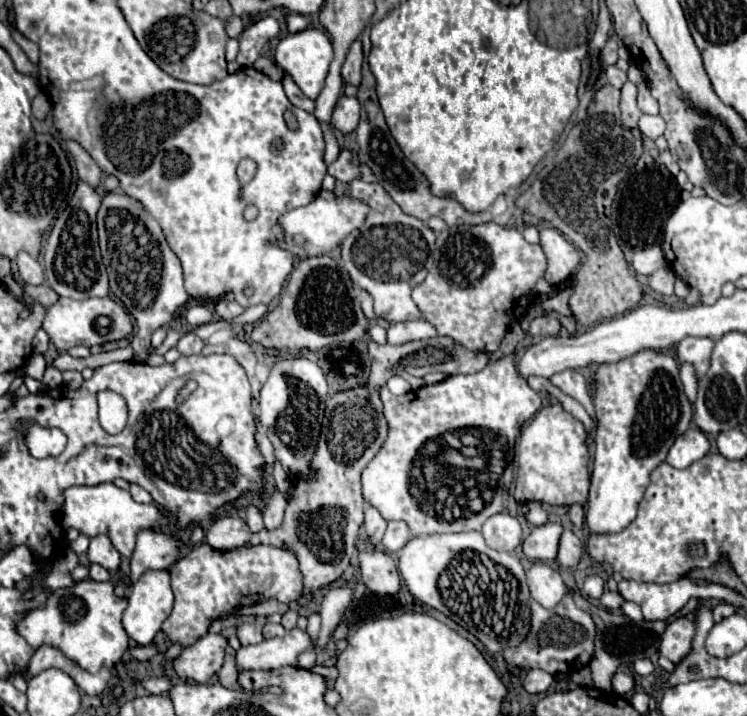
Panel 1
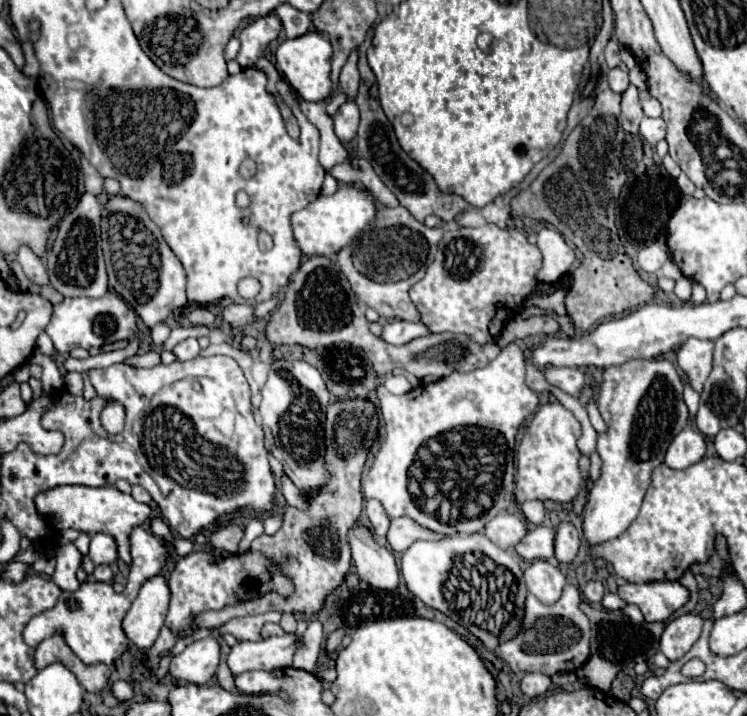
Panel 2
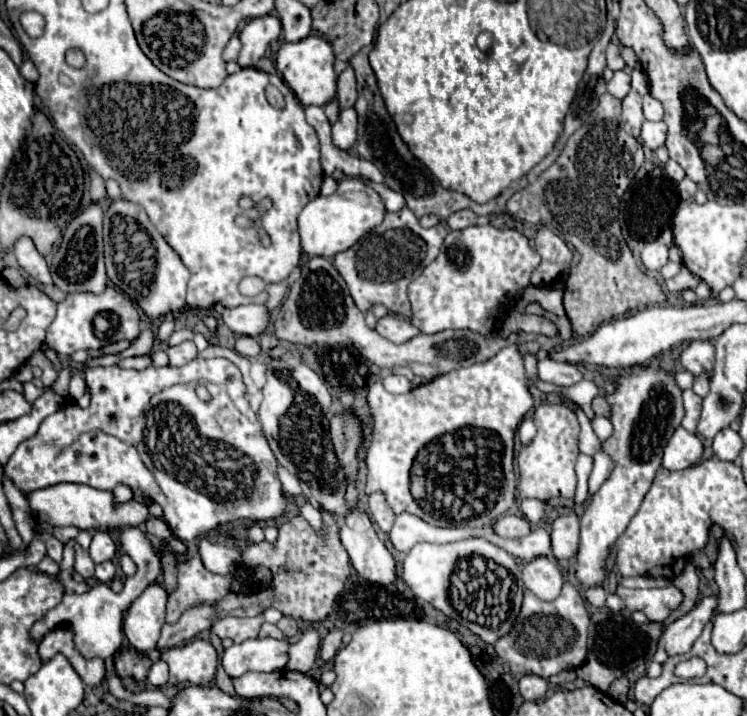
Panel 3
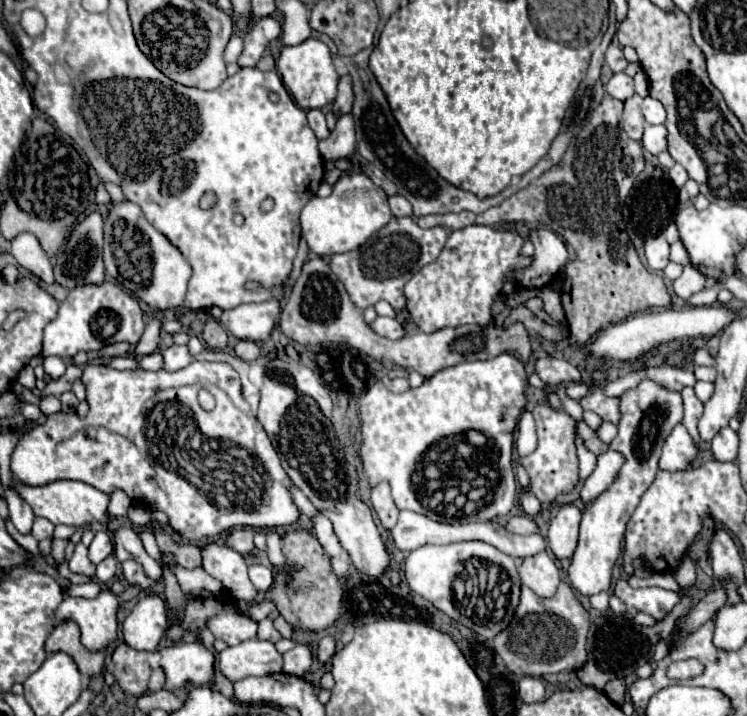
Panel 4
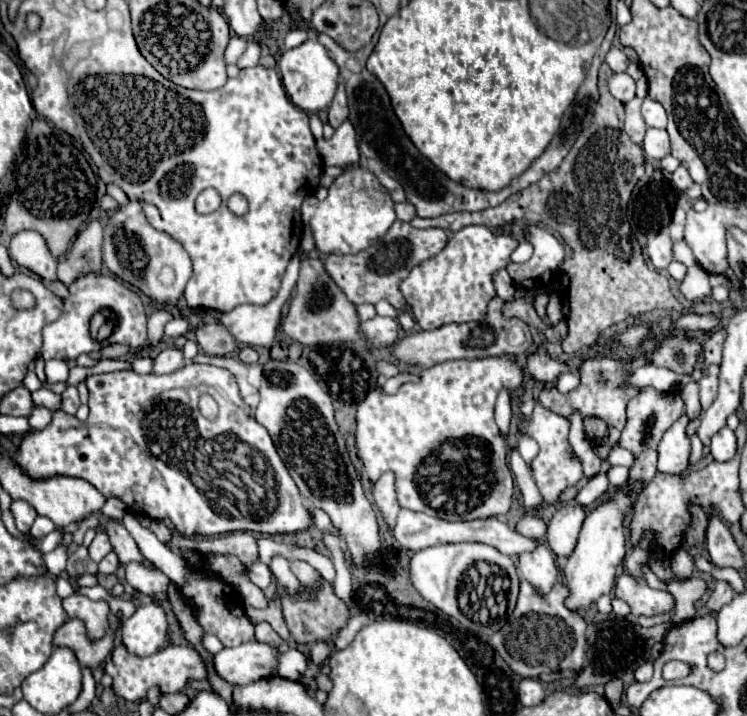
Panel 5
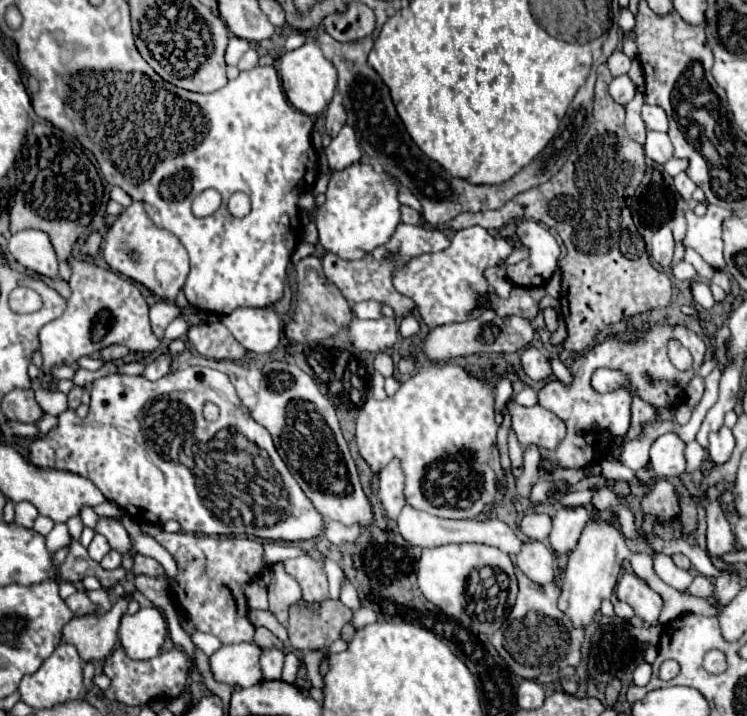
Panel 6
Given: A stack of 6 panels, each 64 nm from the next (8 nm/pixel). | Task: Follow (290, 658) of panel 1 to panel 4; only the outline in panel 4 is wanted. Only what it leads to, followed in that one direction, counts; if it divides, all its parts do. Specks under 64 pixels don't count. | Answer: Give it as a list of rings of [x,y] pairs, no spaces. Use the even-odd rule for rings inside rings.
[[[246,640],[218,654],[218,666],[232,682],[246,676],[264,676],[282,670],[282,654],[268,640]]]

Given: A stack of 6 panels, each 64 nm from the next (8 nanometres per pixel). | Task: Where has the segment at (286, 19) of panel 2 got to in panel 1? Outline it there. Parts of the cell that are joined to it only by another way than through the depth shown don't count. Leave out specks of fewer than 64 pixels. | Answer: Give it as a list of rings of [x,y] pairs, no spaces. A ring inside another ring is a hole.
[[[290,14],[290,16],[286,18],[286,24],[288,24],[288,32],[292,32],[292,34],[308,28],[308,20],[306,20],[306,16],[302,16],[302,14]]]

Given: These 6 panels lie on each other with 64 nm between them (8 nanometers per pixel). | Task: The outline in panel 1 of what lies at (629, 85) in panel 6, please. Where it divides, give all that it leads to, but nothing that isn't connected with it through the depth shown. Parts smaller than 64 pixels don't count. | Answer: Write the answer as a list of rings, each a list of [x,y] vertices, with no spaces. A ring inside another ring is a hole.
[[[608,66],[608,68],[606,68],[606,76],[608,76],[608,82],[610,82],[612,86],[616,86],[616,88],[622,88],[622,84],[626,82],[626,72],[618,70],[616,66]]]

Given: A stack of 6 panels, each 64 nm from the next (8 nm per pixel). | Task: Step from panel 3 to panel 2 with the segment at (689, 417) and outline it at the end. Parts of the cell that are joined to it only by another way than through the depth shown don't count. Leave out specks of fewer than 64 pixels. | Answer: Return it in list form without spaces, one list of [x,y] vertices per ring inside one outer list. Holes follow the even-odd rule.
[[[686,382],[686,384],[684,384],[684,402],[686,402],[688,410],[690,410],[690,416],[694,418],[696,410],[698,410],[698,402],[700,402],[700,394],[698,394],[696,390],[692,390],[692,384],[690,384],[690,382]]]

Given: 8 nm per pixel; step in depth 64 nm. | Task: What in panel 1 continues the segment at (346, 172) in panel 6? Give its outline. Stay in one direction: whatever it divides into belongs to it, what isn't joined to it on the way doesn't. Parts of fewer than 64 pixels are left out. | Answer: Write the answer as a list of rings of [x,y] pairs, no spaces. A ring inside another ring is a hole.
[[[348,196],[324,200],[316,198],[310,204],[290,210],[280,218],[280,228],[284,236],[276,242],[280,248],[292,252],[296,258],[308,258],[308,256],[322,256],[328,254],[332,248],[336,248],[356,226],[360,226],[366,218],[368,206],[364,202],[356,202]]]

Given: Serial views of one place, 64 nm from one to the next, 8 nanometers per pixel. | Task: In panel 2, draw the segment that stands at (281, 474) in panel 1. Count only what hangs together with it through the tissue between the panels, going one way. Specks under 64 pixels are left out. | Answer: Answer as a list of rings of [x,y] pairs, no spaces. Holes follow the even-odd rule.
[[[282,476],[282,478],[280,478],[280,488],[282,488],[282,494],[284,494],[284,498],[286,498],[286,504],[298,506],[298,508],[304,508],[304,506],[306,506],[306,498],[304,498],[302,492],[292,484],[290,478]]]

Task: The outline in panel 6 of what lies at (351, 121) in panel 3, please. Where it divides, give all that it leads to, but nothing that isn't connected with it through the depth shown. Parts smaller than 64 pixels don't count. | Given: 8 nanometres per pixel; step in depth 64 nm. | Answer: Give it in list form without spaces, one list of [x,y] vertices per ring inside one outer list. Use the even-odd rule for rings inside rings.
[[[348,124],[322,150],[324,150],[324,154],[328,158],[328,166],[332,170],[344,170],[344,168],[356,164],[362,156],[358,142],[356,142],[356,136],[354,136],[354,130]]]

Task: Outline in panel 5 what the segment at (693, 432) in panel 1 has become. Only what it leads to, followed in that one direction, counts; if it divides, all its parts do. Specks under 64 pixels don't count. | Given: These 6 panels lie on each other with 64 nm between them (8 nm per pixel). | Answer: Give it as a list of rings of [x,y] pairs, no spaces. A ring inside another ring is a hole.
[[[682,416],[678,422],[674,422],[660,446],[658,446],[658,470],[666,474],[682,474],[688,468],[690,460],[690,438],[686,434],[686,424],[689,423],[686,416]]]

